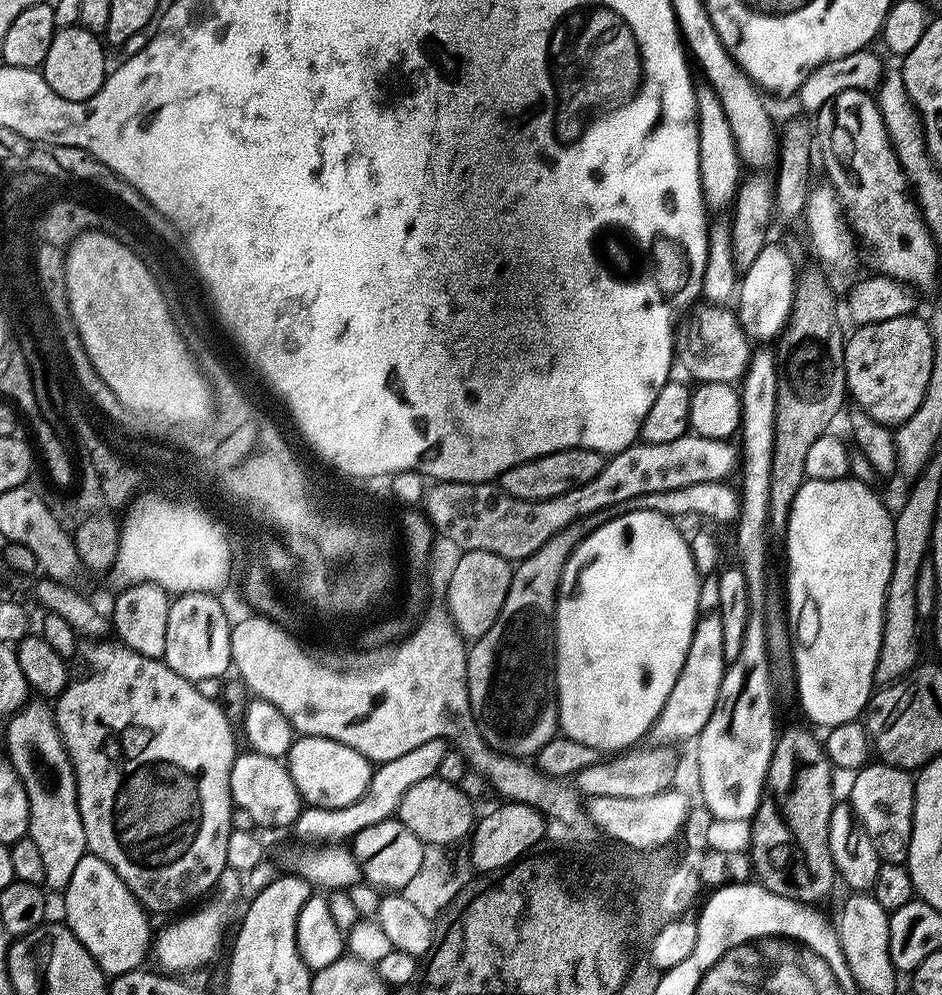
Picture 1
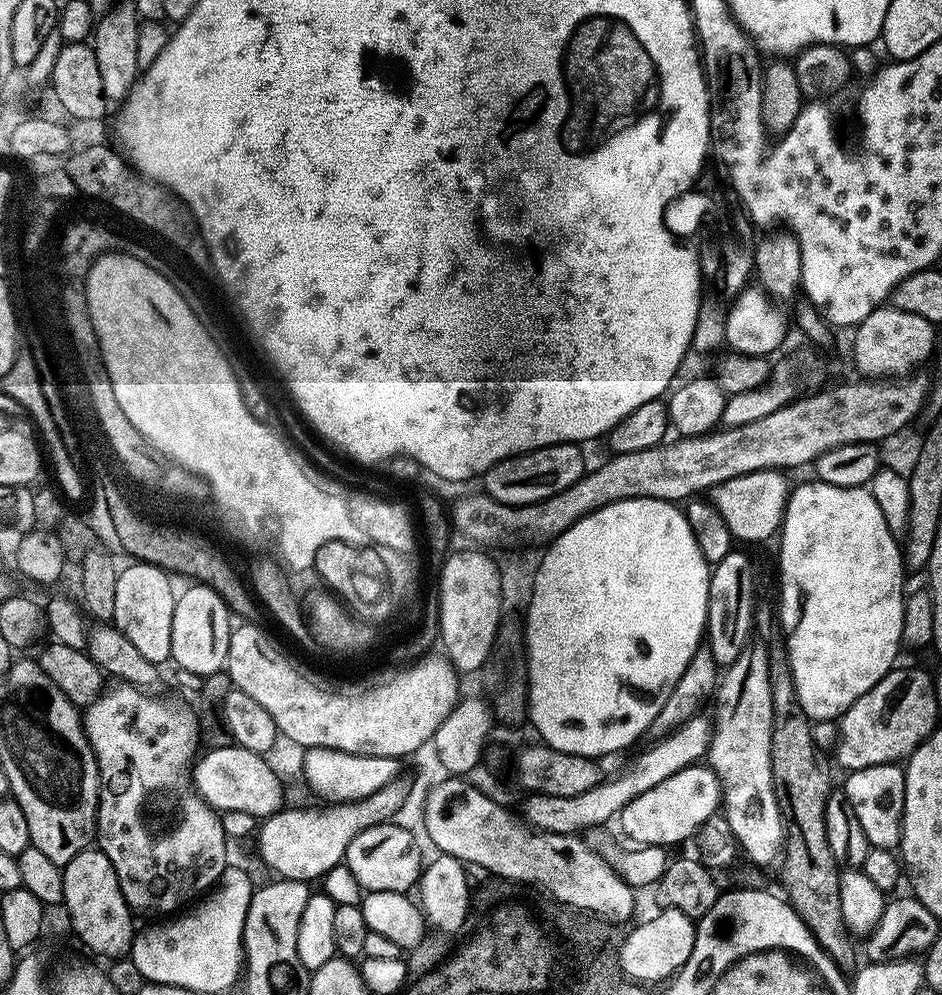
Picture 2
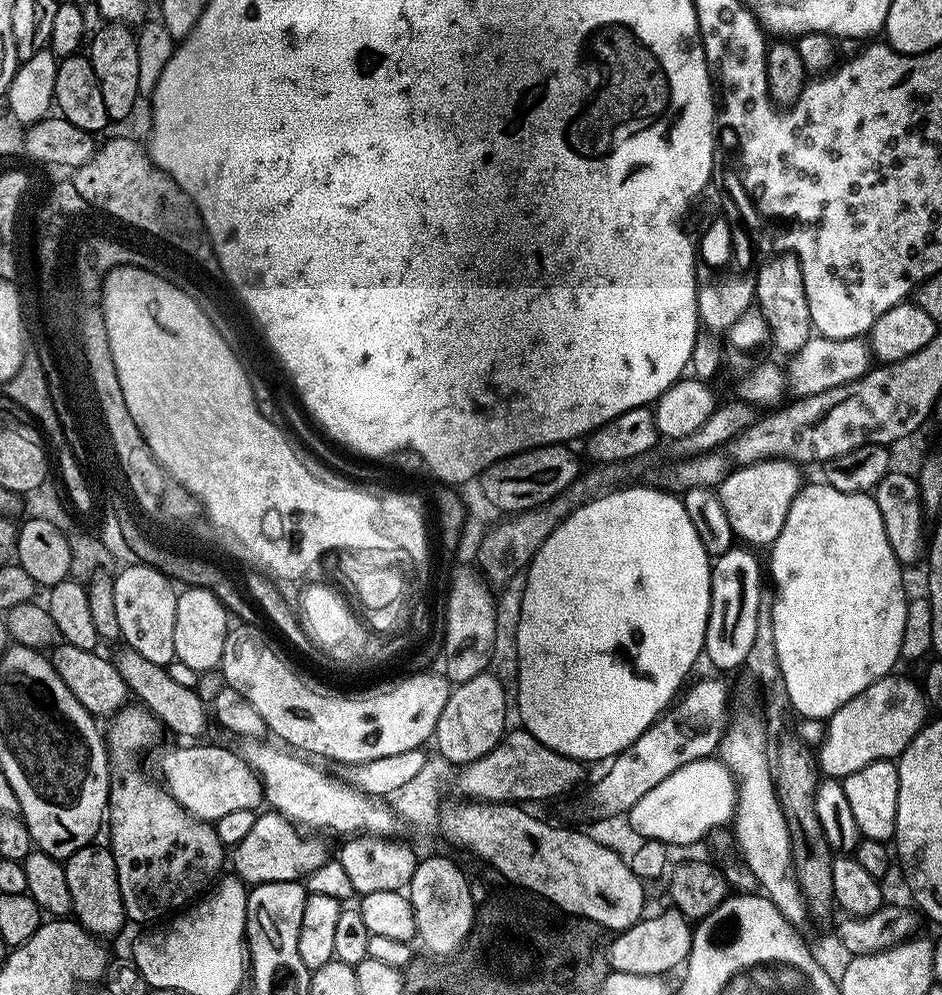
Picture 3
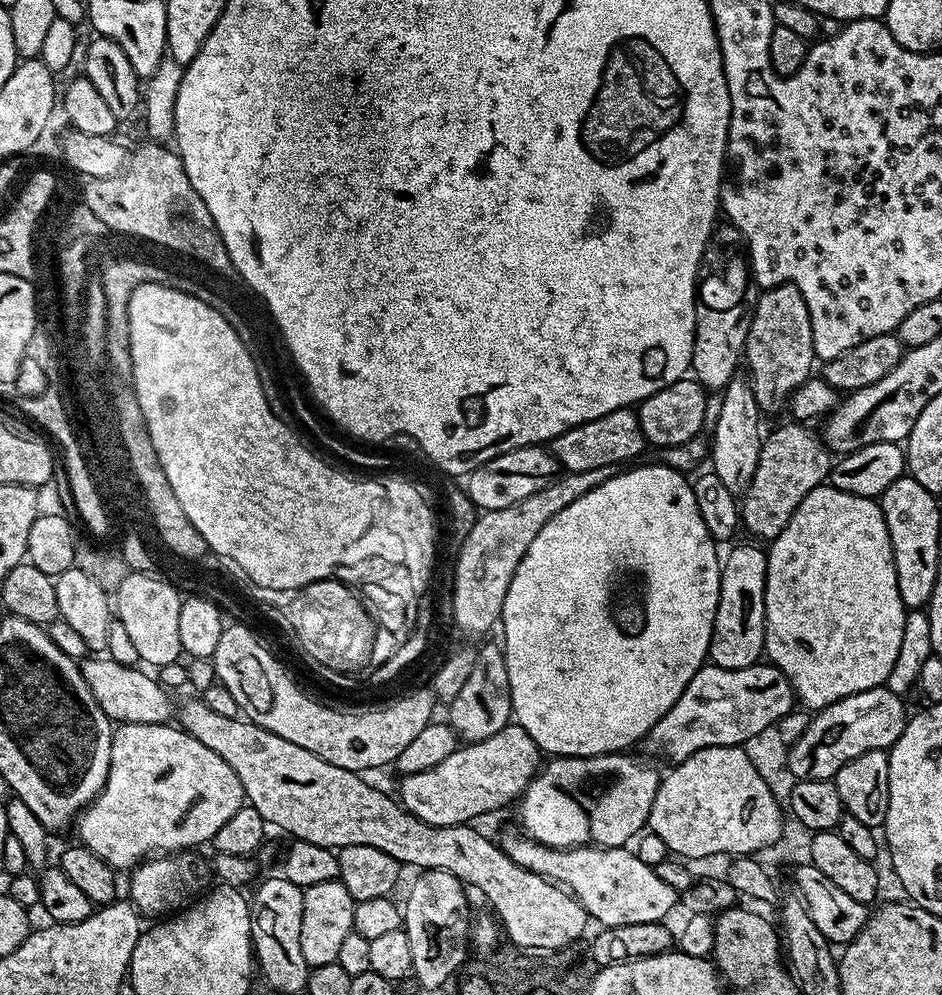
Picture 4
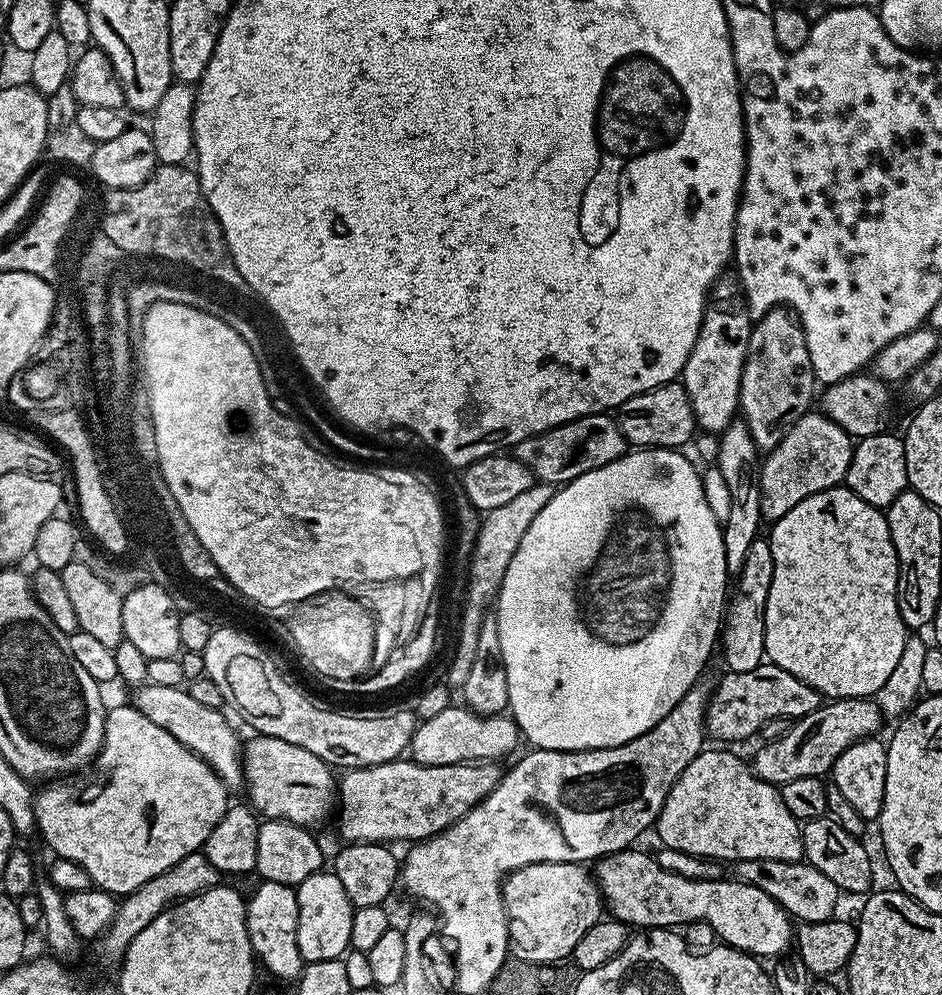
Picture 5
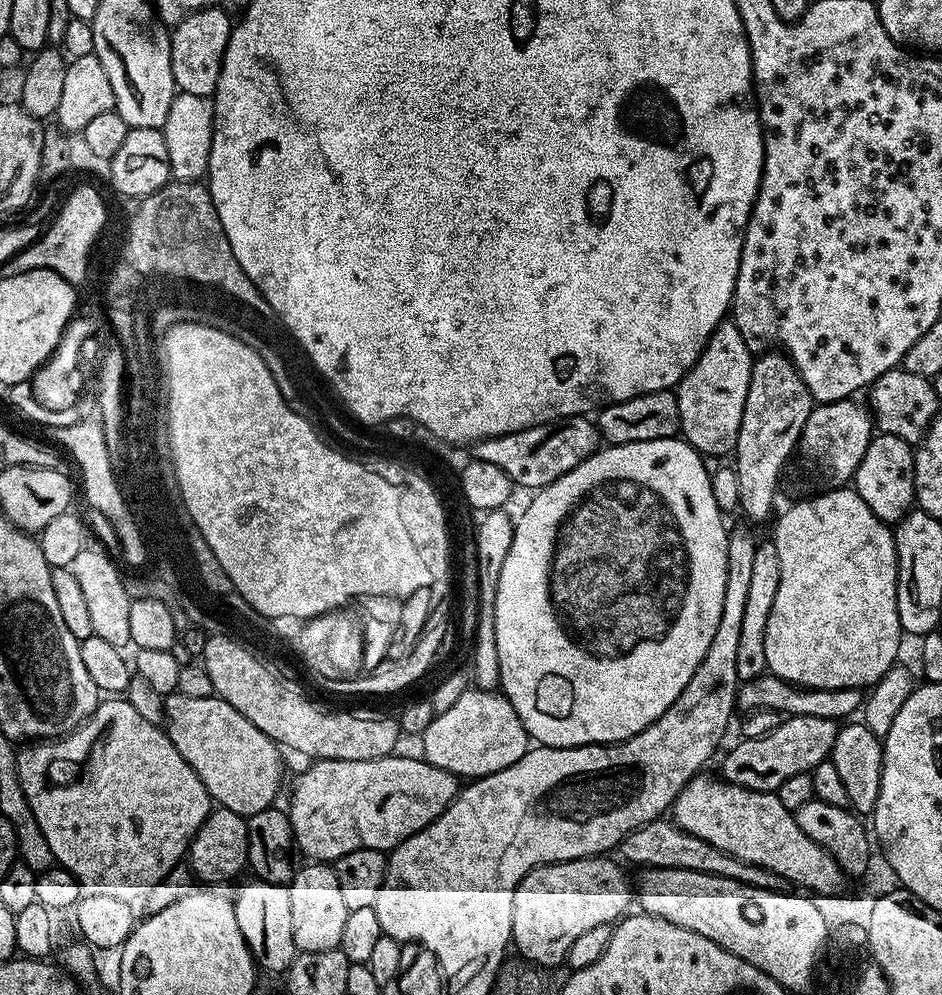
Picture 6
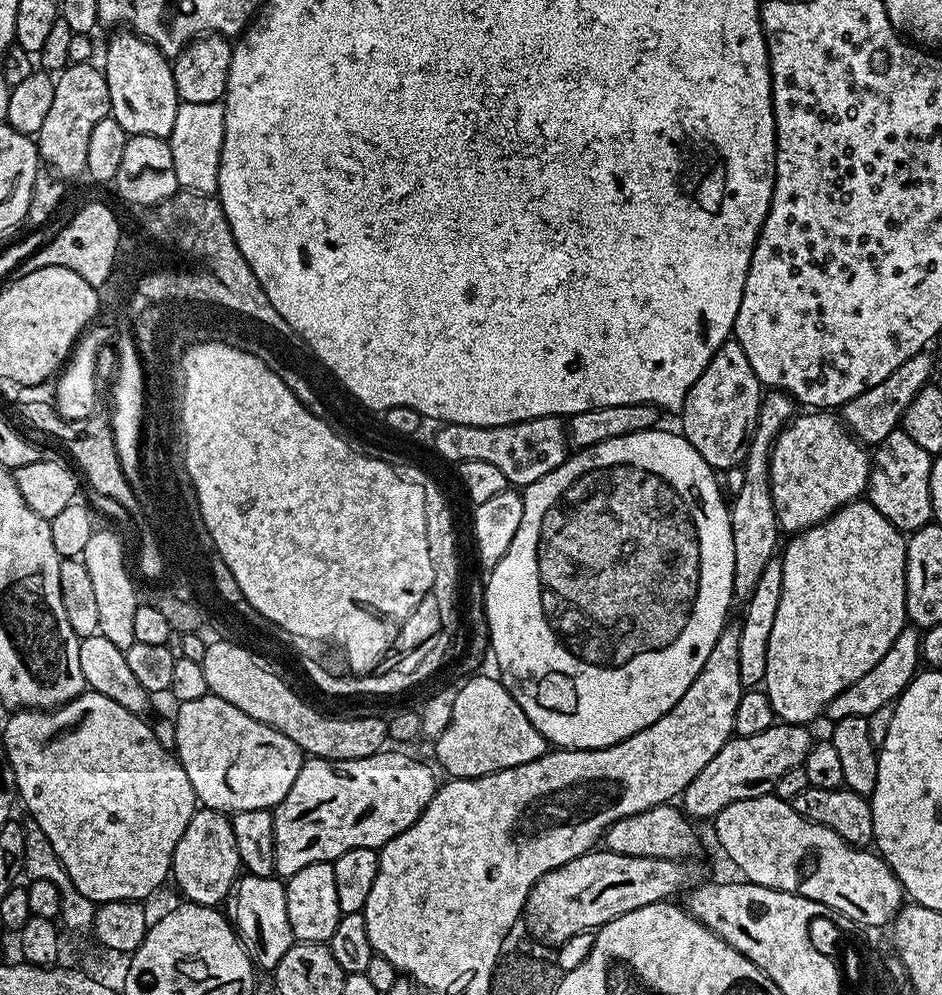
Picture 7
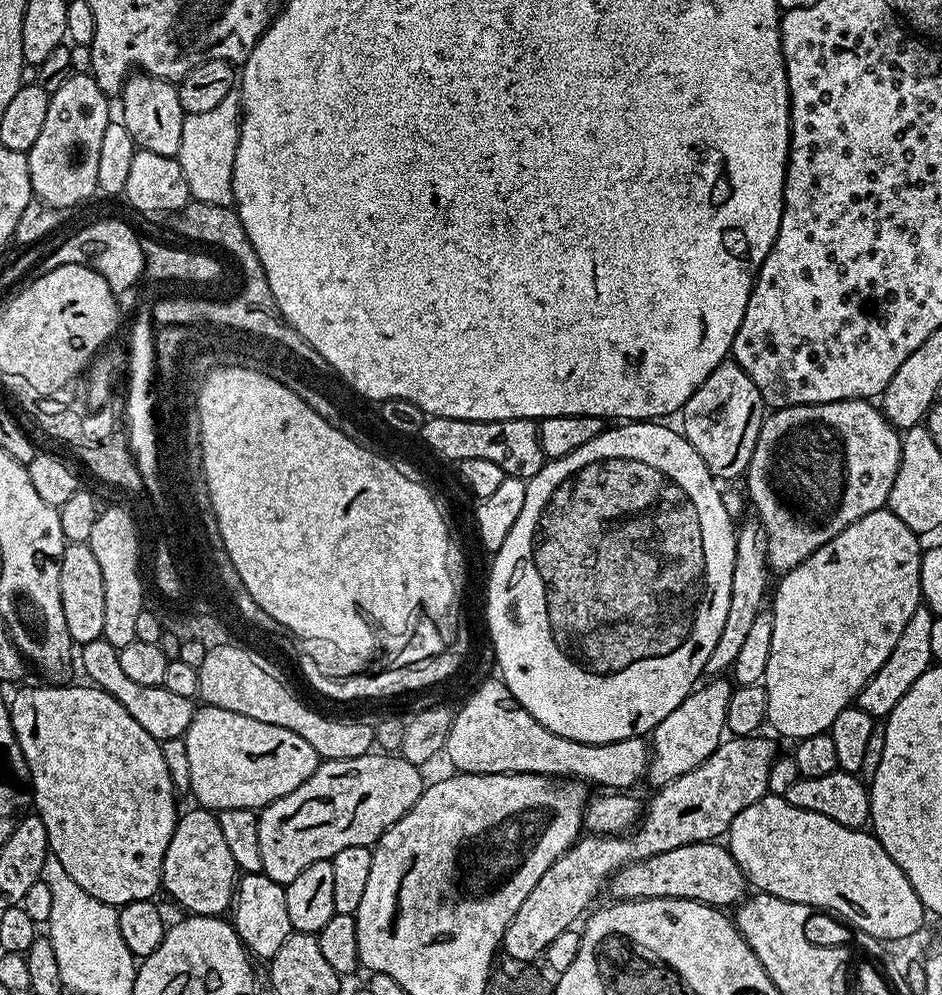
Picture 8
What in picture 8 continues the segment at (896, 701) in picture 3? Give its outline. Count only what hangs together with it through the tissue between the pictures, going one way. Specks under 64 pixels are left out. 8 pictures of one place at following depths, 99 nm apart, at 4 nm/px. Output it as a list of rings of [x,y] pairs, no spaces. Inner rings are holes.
[[[733,735],[721,742],[706,762],[674,778],[674,782],[659,785],[655,789],[656,797],[648,808],[646,804],[642,819],[633,831],[618,836],[581,835],[553,862],[550,870],[538,878],[538,886],[534,886],[534,890],[526,894],[526,902],[518,906],[518,914],[514,914],[504,931],[503,955],[510,960],[535,961],[535,956],[547,950],[558,934],[573,927],[575,920],[589,911],[588,903],[602,892],[602,885],[627,864],[649,860],[666,850],[678,850],[678,846],[723,837],[734,818],[768,792],[770,766],[777,760],[778,751],[762,735]]]

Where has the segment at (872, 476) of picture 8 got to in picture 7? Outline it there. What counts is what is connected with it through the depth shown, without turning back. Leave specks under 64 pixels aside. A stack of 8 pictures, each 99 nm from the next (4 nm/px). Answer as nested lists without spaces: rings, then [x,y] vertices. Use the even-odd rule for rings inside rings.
[[[808,410],[805,413],[805,416],[800,416],[800,414],[793,415],[792,419],[788,421],[788,425],[781,430],[774,442],[772,457],[770,458],[770,490],[772,491],[772,498],[774,500],[776,520],[780,523],[781,529],[788,534],[805,532],[808,528],[821,524],[826,517],[833,516],[839,508],[844,508],[846,505],[852,503],[852,501],[861,499],[865,495],[868,487],[868,476],[872,472],[869,449],[848,431],[843,419],[839,415],[833,414],[828,410]]]

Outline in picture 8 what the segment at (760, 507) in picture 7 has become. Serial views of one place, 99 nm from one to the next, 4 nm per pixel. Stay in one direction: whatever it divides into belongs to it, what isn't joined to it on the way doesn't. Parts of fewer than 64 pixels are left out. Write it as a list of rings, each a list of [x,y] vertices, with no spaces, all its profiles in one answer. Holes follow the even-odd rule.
[[[744,518],[739,521],[736,528],[736,557],[734,558],[734,578],[730,578],[730,606],[726,610],[726,622],[722,622],[722,634],[718,634],[718,642],[714,642],[714,650],[710,650],[710,658],[706,658],[706,666],[704,667],[705,673],[712,678],[720,678],[731,669],[734,658],[738,658],[738,649],[742,647],[742,641],[746,638],[746,633],[749,632],[750,626],[754,623],[754,618],[758,618],[760,612],[765,611],[766,600],[764,604],[764,595],[769,595],[770,584],[768,588],[768,576],[770,577],[770,569],[768,567],[768,547],[764,542],[764,530],[760,526],[760,521],[755,518]]]

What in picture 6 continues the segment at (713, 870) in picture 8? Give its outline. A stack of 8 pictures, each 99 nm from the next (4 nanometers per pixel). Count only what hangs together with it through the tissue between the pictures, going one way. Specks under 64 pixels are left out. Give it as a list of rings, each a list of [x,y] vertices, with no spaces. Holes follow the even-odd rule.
[[[603,855],[585,856],[583,860],[562,860],[558,864],[541,864],[533,872],[528,872],[514,890],[514,910],[512,911],[511,943],[523,959],[537,966],[563,965],[568,958],[574,938],[579,938],[585,930],[603,924],[615,925],[634,904],[634,888],[628,885],[628,876]]]

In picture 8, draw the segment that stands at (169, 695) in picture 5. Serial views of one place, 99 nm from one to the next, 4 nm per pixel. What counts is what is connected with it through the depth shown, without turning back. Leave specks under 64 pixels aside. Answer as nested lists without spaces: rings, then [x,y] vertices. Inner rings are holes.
[[[213,704],[197,707],[193,720],[182,737],[186,746],[186,758],[190,758],[190,789],[196,795],[195,803],[209,810],[225,808],[251,808],[259,810],[270,802],[290,794],[290,790],[298,790],[310,774],[322,763],[322,758],[294,730],[286,730],[282,726],[270,726],[270,722],[258,722],[258,718],[246,718],[246,714],[234,714],[234,710],[222,710]]]

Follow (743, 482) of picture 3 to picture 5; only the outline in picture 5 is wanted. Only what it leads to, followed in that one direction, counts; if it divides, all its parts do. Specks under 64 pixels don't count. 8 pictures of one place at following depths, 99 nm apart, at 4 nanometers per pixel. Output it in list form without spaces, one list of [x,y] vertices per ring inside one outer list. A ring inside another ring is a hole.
[[[809,410],[790,430],[785,432],[782,442],[772,448],[772,451],[763,457],[760,465],[760,514],[765,521],[775,522],[781,520],[798,502],[810,498],[810,494],[818,494],[822,490],[844,484],[844,476],[848,473],[850,458],[854,447],[853,437],[848,432],[838,426],[829,416],[825,416],[823,411]]]

